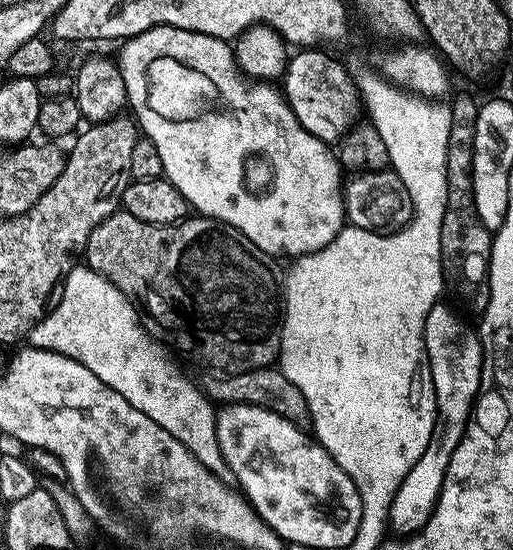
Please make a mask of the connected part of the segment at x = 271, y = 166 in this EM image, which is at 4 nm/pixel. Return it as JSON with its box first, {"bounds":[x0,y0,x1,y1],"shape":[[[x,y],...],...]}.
{"bounds":[115,26,346,256],"shape":[[[152,26],[147,32],[139,32],[133,38],[126,38],[120,43],[121,55],[116,55],[115,61],[123,76],[123,84],[127,88],[127,106],[132,117],[136,120],[144,137],[155,144],[159,152],[159,160],[163,160],[163,176],[189,202],[190,207],[198,215],[206,218],[214,218],[220,222],[231,224],[255,248],[274,256],[289,254],[288,256],[300,256],[310,254],[316,250],[322,250],[346,225],[345,217],[345,195],[343,193],[343,167],[330,143],[319,140],[319,136],[311,136],[307,128],[297,119],[288,99],[280,89],[277,90],[272,81],[254,80],[248,74],[241,71],[234,57],[234,47],[226,39],[216,38],[203,32],[187,32],[183,28],[174,26]]]}

